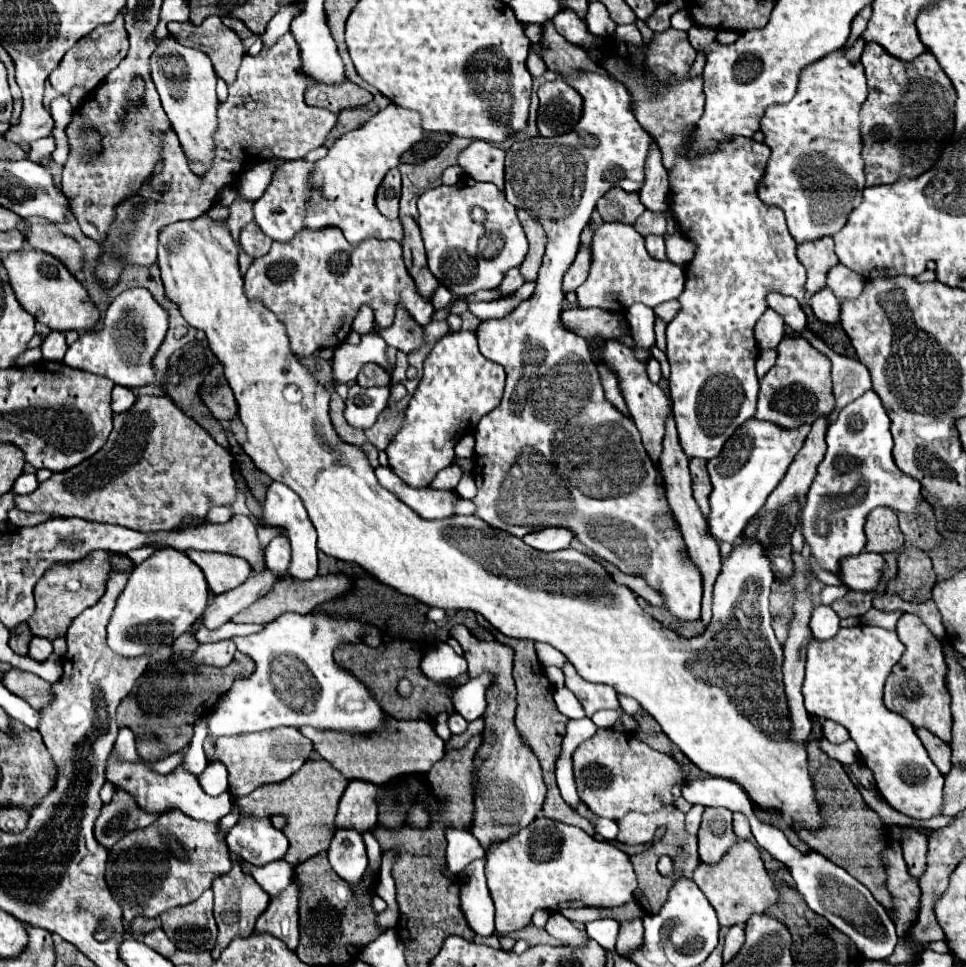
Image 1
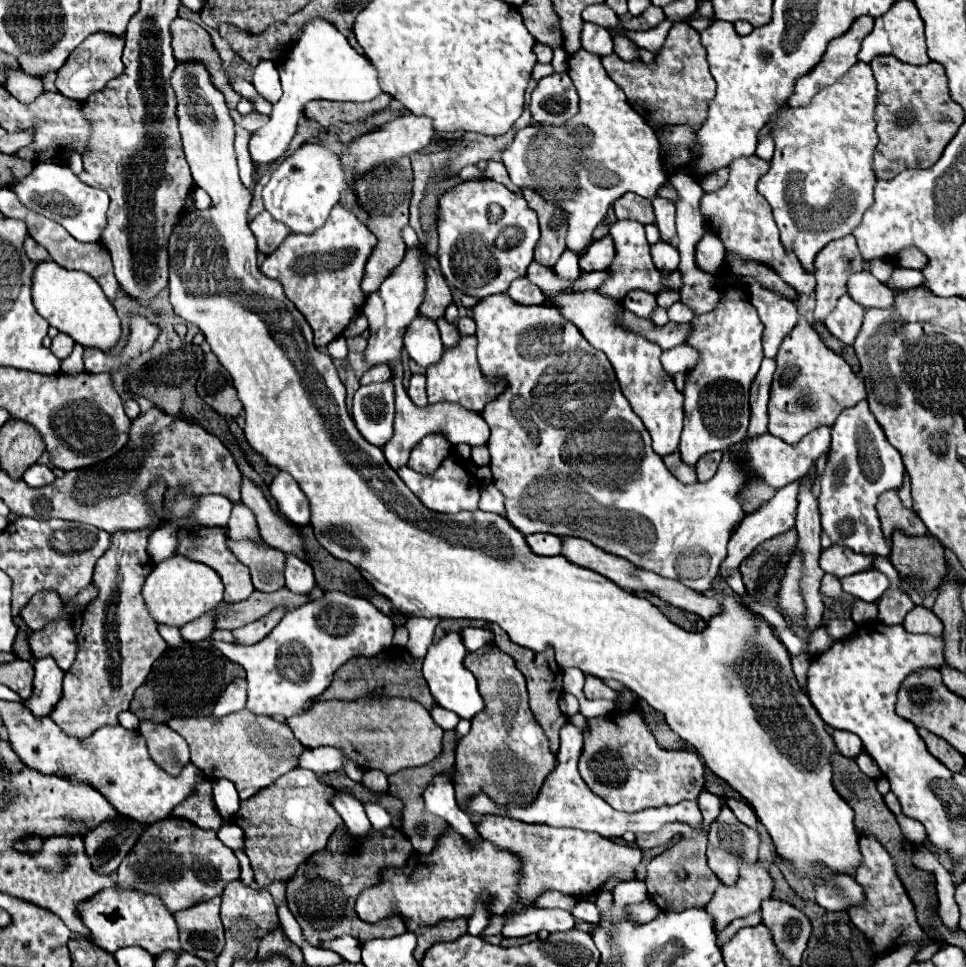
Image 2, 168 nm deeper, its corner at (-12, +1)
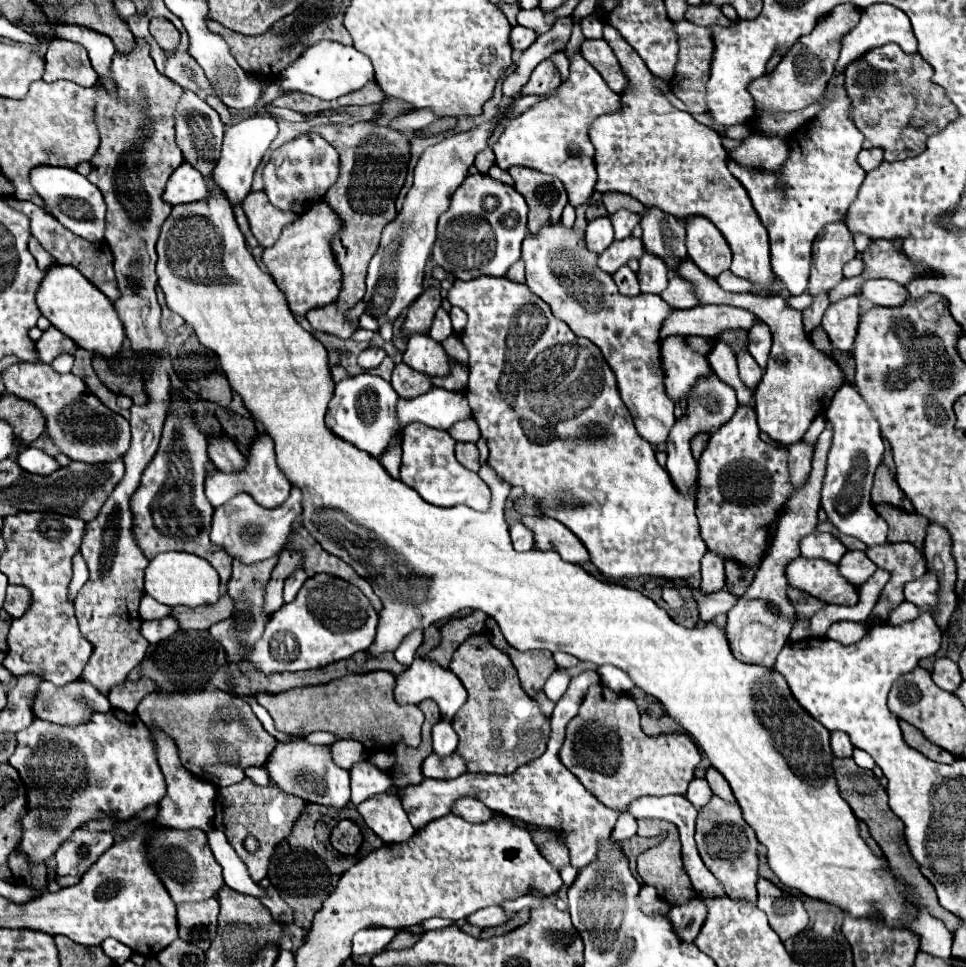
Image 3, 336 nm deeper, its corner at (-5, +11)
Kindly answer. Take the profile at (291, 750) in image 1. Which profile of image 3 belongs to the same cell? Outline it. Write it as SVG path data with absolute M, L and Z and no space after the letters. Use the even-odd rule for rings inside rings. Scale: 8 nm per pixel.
M201 690L201 692L193 692L193 694L161 694L161 692L153 692L147 694L139 706L137 706L137 716L143 720L143 724L151 730L159 730L163 734L167 734L169 738L173 738L173 742L179 748L179 758L181 764L197 778L211 782L213 786L231 786L237 784L245 778L243 770L247 766L259 766L265 762L265 756L269 756L269 752L273 750L275 738L271 734L267 734L261 726L261 722L257 720L257 716L253 714L251 706L235 696L229 696L221 690Z

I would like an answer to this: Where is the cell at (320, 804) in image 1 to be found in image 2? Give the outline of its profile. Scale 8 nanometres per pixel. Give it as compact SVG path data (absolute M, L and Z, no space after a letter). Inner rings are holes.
M296 768L260 790L260 794L240 802L240 810L232 816L232 822L246 834L246 854L258 886L266 886L272 880L290 880L302 862L324 850L328 838L342 828L342 818L332 806L334 796L336 788L326 784L320 774Z

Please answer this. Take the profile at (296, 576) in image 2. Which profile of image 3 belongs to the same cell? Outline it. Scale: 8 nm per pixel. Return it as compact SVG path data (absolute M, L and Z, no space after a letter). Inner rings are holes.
M297 570L295 574L291 574L287 580L285 580L285 590L283 590L283 600L285 602L291 602L295 600L299 588L303 586L303 582L307 580L307 574L303 570Z

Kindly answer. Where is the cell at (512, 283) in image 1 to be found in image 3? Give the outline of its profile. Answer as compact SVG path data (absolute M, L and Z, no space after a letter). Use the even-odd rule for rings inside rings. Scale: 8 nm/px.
M559 222L559 224L547 224L547 226L543 226L543 228L541 228L541 230L537 232L537 234L527 234L527 236L525 236L525 240L523 240L523 256L521 256L521 258L523 258L523 262L525 262L525 278L527 278L527 286L531 288L531 292L533 292L535 296L539 296L539 298L541 298L543 302L547 302L547 304L549 304L549 308L551 308L551 312L553 312L553 316L555 316L555 318L559 318L561 322L565 322L565 324L567 324L567 326L569 326L569 328L573 330L573 334L575 334L575 336L583 336L583 338L587 338L587 340L591 340L591 342L593 342L593 344L595 344L595 346L597 346L597 348L599 348L599 350L603 352L603 356L605 356L605 360L607 360L607 364L611 366L611 370L613 370L613 372L615 372L615 376L617 376L617 386L619 386L619 392L621 392L621 400L623 400L623 402L625 402L625 406L629 408L629 412L631 412L631 416L633 416L633 422L635 422L635 428L637 428L637 432L639 432L639 436L641 436L641 438L645 438L645 440L647 440L649 444L661 444L661 442L665 442L665 440L667 440L667 436L669 436L669 432L671 432L671 428L673 428L673 424L675 424L675 414L673 414L673 408L675 408L675 404L673 404L673 402L669 400L669 396L665 394L665 386L663 386L663 372L661 372L661 364L659 364L659 330L661 330L661 324L665 322L665 318L667 318L667 316L669 316L669 314L673 312L673 306L669 306L669 304L667 304L665 300L661 300L661 296L657 296L657 294L637 294L637 296L623 296L623 294L621 294L621 292L617 290L617 284L615 284L615 282L611 280L611 274L607 274L607 272L603 272L603 270L601 270L601 268L597 266L597 258L599 258L599 254L595 254L595 252L591 252L591 250L587 250L587 246L585 246L585 234L583 234L583 232L579 232L579 230L575 230L575 228L565 228L565 226L561 224L561 222ZM563 258L577 258L577 266L579 266L579 274L577 274L577 272L575 272L575 270L571 268L571 264L567 264L567 262L571 262L571 260L563 260ZM573 274L577 274L577 284L573 284L573 288L571 288L571 284L569 284L567 280L569 280L569 278L573 280L573 278L575 278Z

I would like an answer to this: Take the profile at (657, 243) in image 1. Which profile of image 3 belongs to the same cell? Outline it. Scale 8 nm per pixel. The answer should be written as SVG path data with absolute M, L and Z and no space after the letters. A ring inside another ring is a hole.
M645 252L643 258L639 260L637 280L639 280L641 292L661 294L667 288L667 282L669 282L667 268L665 268L665 264L661 264L661 260L653 260L653 256L649 256Z

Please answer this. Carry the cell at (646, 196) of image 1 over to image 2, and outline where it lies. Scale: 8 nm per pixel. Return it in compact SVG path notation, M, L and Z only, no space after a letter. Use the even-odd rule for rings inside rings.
M656 196L652 200L654 214L656 214L656 226L660 230L660 236L664 242L676 242L676 228L674 228L674 216L676 216L676 206L668 198Z

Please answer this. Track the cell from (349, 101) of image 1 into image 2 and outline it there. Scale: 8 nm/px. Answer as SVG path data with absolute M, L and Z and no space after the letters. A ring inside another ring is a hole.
M378 94L368 102L330 102L330 100L312 100L304 108L304 114L322 126L334 126L336 122L354 122L362 120L374 112L384 110L392 100L390 94Z

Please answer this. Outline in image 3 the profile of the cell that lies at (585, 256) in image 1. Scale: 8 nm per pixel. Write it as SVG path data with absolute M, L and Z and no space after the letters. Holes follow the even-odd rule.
M607 216L603 218L595 218L587 224L587 234L585 234L585 242L587 248L591 252L601 254L611 242L613 242L613 228L611 228L611 220Z

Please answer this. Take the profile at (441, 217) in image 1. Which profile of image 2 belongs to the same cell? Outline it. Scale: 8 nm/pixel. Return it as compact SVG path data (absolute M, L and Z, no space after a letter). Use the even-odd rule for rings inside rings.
M488 178L450 188L440 198L436 228L440 236L438 260L446 282L474 298L506 292L512 280L522 278L534 260L534 246L540 238L536 212L528 208L524 198Z

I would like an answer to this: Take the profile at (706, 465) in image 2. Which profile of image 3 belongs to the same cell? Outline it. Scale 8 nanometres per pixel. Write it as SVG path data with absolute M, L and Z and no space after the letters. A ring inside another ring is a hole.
M699 432L699 434L695 434L691 438L691 454L693 454L695 460L699 460L699 456L701 456L703 448L707 446L707 442L709 442L709 434L707 432Z

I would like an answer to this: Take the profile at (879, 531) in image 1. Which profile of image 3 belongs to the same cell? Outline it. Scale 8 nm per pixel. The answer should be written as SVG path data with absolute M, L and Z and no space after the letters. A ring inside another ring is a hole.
M881 464L877 468L877 472L875 472L875 484L873 484L871 498L873 498L875 504L887 502L887 504L893 504L897 508L903 508L905 512L911 512L913 510L913 504L903 494L903 490L897 486L895 476L891 474L891 470L885 464Z

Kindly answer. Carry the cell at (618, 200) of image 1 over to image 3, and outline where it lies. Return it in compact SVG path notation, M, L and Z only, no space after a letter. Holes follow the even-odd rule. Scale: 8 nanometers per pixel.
M619 192L603 194L603 204L605 204L609 214L615 214L621 208L635 212L635 214L645 214L645 206L639 200L633 200L631 196L625 196L625 194L619 194Z

